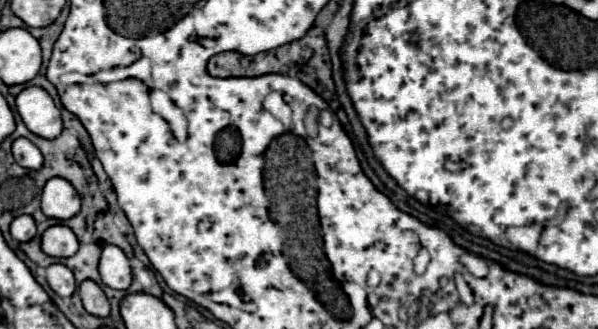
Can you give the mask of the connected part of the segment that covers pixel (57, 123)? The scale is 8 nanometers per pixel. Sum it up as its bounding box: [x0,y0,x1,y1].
[16,87,62,139]

